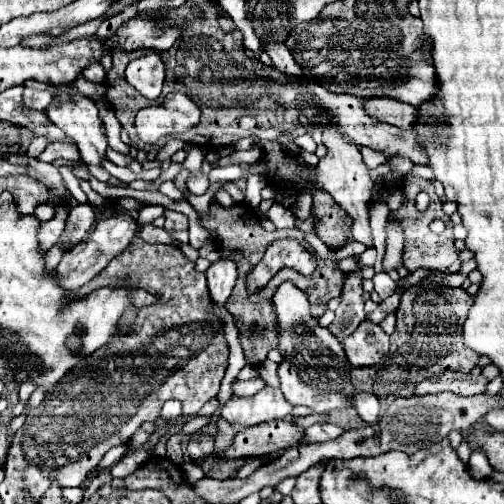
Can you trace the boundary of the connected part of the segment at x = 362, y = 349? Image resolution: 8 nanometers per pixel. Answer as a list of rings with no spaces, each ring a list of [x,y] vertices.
[[[362,321],[358,329],[344,339],[344,351],[354,367],[376,365],[390,349],[388,335],[372,321]]]

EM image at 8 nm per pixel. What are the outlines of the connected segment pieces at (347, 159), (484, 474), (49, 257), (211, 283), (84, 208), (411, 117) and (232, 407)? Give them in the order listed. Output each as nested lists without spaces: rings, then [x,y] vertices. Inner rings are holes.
[[[324,135],[322,143],[328,147],[328,153],[320,159],[320,163],[316,167],[318,171],[314,171],[314,173],[310,173],[310,177],[302,177],[302,179],[310,181],[310,183],[316,183],[316,187],[328,191],[334,197],[334,201],[354,217],[352,239],[372,247],[372,235],[370,235],[366,203],[372,199],[372,185],[374,183],[368,177],[368,167],[364,165],[358,147],[352,141],[346,141],[342,135]]]
[[[474,449],[468,461],[468,471],[474,479],[488,479],[492,473],[492,467],[486,459],[486,455],[482,455],[482,449]]]
[[[53,246],[46,254],[46,271],[50,273],[50,271],[54,271],[58,266],[64,255],[63,250],[59,246]]]
[[[218,259],[208,267],[206,277],[208,277],[208,291],[212,301],[222,305],[230,297],[232,287],[236,283],[236,277],[238,277],[236,263],[230,259]]]
[[[76,203],[72,209],[70,209],[70,217],[68,217],[68,225],[66,225],[66,231],[64,235],[60,237],[60,245],[72,249],[76,243],[80,241],[86,241],[88,239],[88,233],[92,229],[96,221],[96,213],[92,209],[90,203]]]
[[[370,97],[362,99],[366,113],[376,117],[378,121],[390,123],[394,127],[406,129],[416,121],[416,107],[406,105],[402,101],[394,101],[390,97]]]
[[[264,387],[252,397],[232,395],[232,399],[224,405],[220,415],[236,427],[250,427],[264,421],[288,419],[292,415],[292,409],[294,407],[284,399],[280,389]]]

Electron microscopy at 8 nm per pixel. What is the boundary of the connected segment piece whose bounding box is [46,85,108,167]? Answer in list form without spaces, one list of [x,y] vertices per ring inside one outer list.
[[[68,85],[66,87],[60,87],[60,91],[66,91],[70,95],[70,99],[60,99],[58,95],[54,95],[52,103],[48,105],[46,113],[48,113],[48,119],[58,125],[80,149],[80,157],[84,163],[88,165],[94,165],[94,167],[102,167],[102,161],[106,159],[106,147],[108,147],[108,137],[104,133],[104,123],[100,121],[98,117],[98,107],[96,107],[96,101],[80,95],[78,91],[72,91]]]

